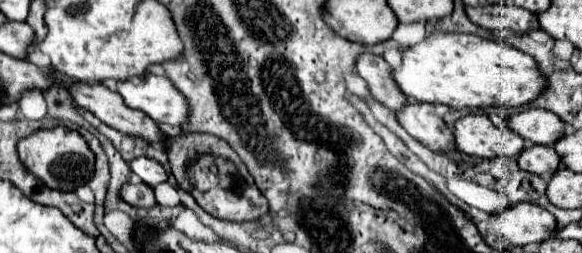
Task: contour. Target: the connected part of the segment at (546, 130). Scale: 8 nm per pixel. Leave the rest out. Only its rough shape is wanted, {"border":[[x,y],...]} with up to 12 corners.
{"border":[[531,108],[509,118],[521,138],[551,146],[565,136],[553,112]]}

